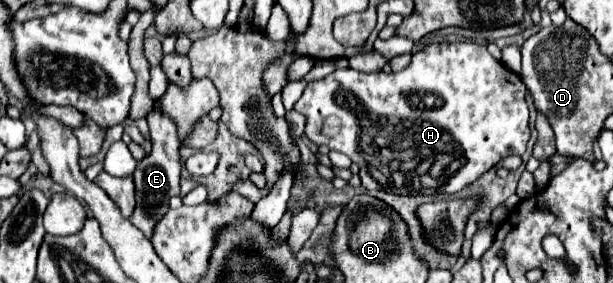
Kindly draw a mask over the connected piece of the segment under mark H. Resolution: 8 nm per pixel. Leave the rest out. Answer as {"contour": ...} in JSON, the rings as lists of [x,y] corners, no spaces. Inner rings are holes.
{"contour":[[[433,42],[427,48],[423,48],[421,52],[413,54],[409,66],[401,72],[357,72],[357,70],[335,70],[329,76],[321,78],[321,80],[313,80],[307,84],[303,96],[299,98],[299,102],[295,104],[295,110],[301,112],[305,116],[305,136],[317,144],[317,146],[329,146],[331,150],[343,152],[347,154],[355,164],[359,164],[361,172],[361,184],[367,190],[385,190],[391,194],[403,194],[403,196],[433,196],[433,194],[457,194],[461,188],[465,188],[467,184],[471,184],[473,180],[477,180],[483,172],[487,172],[493,164],[497,164],[501,158],[505,156],[523,156],[531,130],[529,130],[529,106],[525,100],[527,88],[521,82],[519,74],[509,72],[499,60],[495,60],[485,46],[475,44],[475,42]]]}

